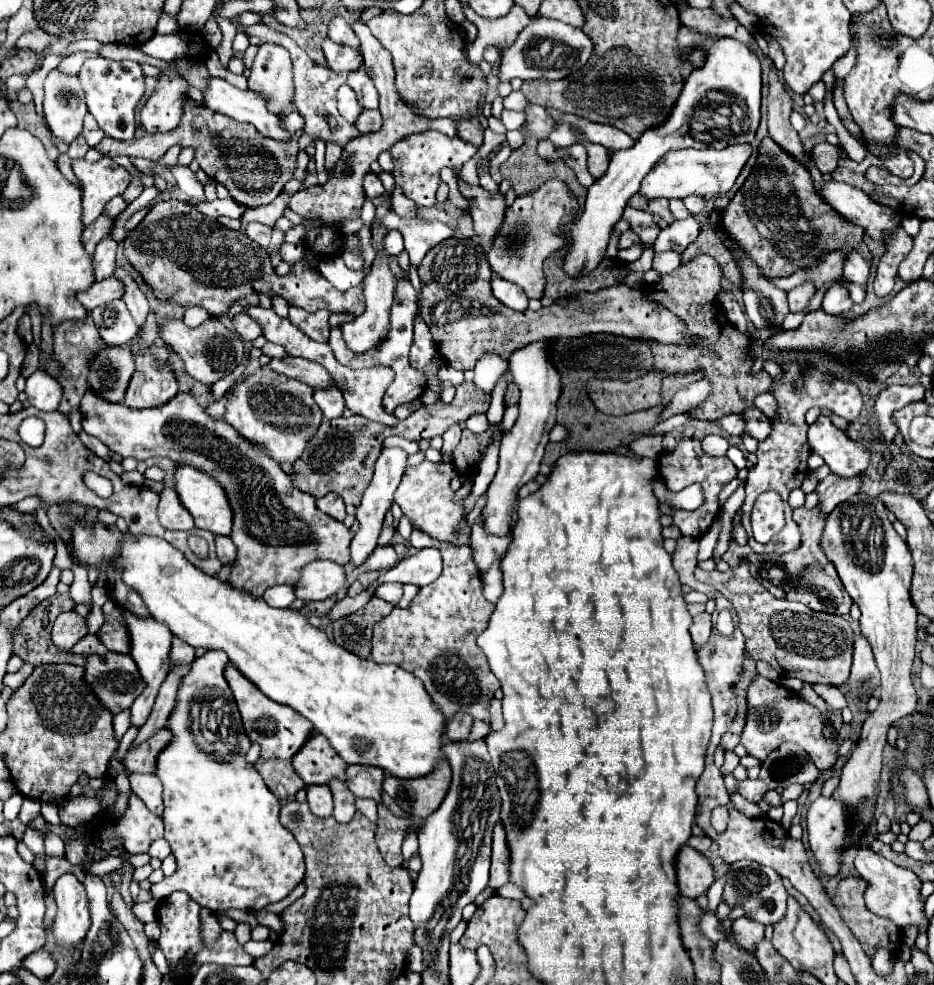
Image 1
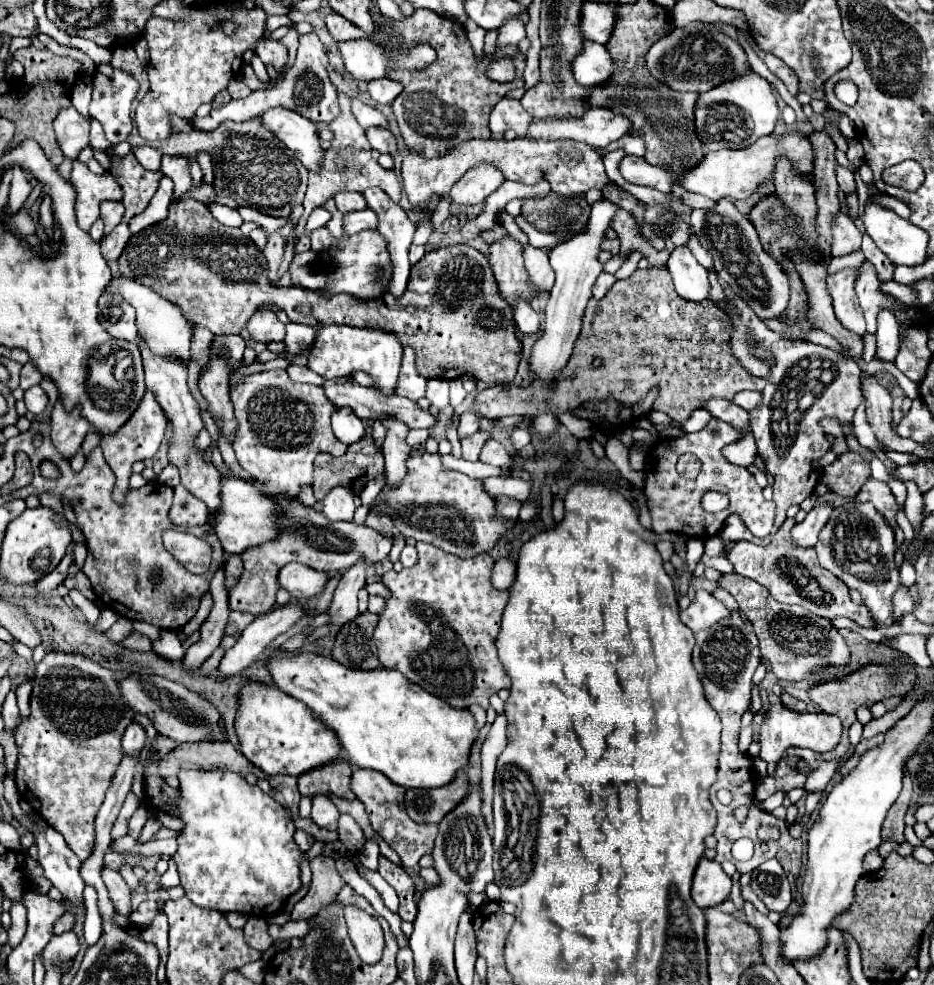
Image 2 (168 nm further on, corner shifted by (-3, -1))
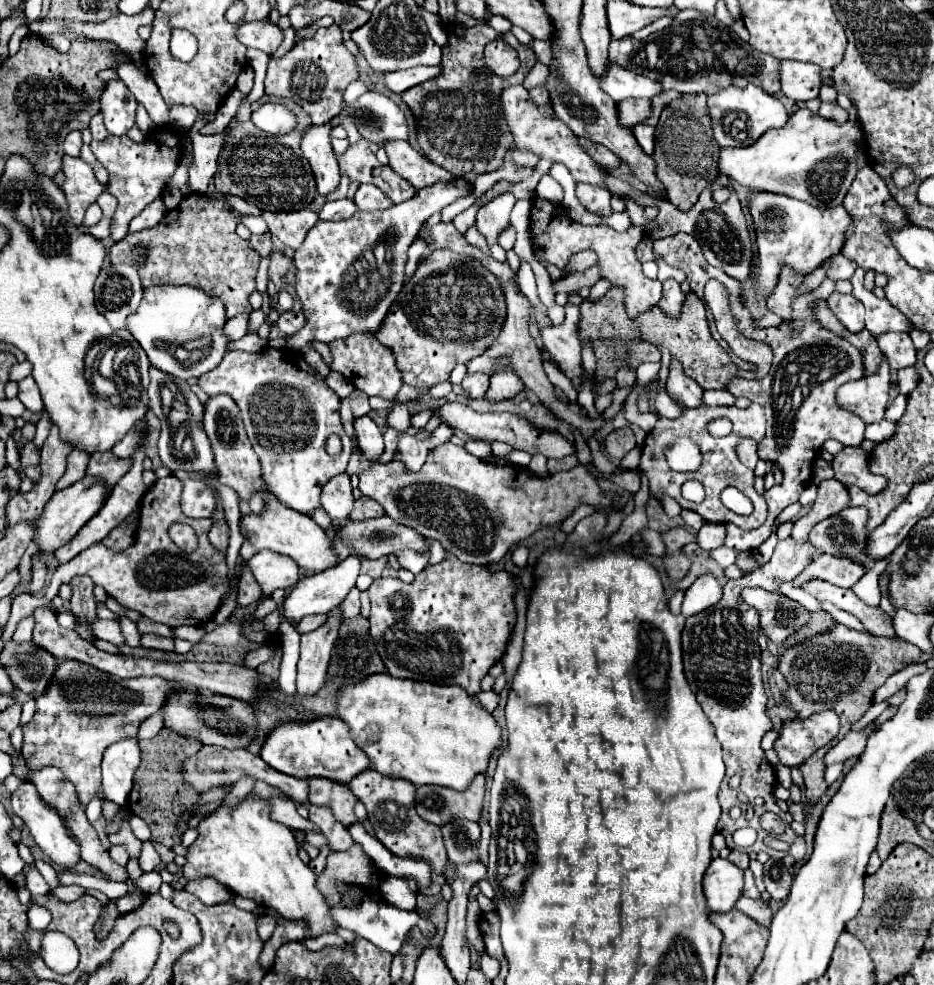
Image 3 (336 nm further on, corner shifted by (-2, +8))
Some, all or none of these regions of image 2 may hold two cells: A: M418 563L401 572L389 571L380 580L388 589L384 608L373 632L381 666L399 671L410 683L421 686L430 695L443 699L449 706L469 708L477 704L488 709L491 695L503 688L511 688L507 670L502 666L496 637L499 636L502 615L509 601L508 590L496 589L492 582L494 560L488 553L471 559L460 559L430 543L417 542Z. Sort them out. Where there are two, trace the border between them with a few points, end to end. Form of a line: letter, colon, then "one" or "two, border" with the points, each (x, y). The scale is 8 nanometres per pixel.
A: one

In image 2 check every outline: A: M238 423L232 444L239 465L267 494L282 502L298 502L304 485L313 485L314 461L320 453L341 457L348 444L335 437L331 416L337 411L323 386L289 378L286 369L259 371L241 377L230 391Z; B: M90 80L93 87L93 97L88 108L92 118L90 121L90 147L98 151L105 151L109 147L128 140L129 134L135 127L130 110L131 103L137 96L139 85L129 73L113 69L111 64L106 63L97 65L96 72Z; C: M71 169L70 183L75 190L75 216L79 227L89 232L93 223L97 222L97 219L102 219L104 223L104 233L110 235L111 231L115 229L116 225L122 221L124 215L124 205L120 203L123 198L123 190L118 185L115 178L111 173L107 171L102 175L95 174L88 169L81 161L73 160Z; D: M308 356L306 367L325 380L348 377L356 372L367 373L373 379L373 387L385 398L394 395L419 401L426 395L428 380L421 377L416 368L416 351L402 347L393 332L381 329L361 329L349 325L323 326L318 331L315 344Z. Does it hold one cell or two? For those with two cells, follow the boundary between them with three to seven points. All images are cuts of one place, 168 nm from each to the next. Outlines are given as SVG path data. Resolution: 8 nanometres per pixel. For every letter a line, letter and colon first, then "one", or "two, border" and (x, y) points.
A: one
B: two, border (92, 119), (94, 118), (101, 125), (104, 137), (111, 146)
C: two, border (119, 201), (104, 200), (99, 205), (100, 217)
D: two, border (404, 348), (397, 375), (396, 394)

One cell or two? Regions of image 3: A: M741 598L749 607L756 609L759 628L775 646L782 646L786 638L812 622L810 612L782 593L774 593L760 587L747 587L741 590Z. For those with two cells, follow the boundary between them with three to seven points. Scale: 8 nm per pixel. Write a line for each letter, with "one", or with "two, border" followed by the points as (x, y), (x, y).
A: one

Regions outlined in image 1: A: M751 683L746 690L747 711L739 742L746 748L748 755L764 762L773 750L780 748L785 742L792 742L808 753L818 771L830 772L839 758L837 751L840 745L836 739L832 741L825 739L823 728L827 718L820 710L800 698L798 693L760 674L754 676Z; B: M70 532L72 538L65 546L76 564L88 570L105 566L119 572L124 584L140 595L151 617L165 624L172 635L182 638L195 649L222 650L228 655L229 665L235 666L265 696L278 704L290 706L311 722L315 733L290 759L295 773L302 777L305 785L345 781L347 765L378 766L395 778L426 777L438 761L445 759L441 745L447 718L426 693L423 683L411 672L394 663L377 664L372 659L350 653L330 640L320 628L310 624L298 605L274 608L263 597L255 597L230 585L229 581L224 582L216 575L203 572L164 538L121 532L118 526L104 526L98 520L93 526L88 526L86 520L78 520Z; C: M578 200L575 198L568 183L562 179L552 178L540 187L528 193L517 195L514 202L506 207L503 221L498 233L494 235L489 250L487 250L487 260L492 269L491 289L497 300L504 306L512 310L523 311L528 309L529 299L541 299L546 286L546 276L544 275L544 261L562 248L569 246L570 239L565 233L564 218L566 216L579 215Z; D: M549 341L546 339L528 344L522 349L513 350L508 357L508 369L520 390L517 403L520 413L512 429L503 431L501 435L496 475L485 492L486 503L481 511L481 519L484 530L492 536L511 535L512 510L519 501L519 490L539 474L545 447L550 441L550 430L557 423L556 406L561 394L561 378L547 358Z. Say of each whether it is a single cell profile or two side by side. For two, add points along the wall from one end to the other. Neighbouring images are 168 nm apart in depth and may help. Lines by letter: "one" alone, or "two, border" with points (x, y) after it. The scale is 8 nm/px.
A: one
B: two, border (315, 733), (321, 733), (329, 745), (347, 764)
C: two, border (493, 274), (495, 273), (515, 283), (528, 299)
D: one

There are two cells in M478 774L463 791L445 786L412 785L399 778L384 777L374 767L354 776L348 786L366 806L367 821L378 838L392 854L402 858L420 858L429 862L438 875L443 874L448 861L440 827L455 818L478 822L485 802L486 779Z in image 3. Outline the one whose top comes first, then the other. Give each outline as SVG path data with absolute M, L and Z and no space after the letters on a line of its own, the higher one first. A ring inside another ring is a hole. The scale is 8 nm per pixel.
M374 767L367 768L354 776L348 784L352 793L366 806L367 821L373 826L378 838L392 854L402 858L420 858L429 862L438 875L443 874L448 861L440 827L426 822L415 810L416 785L399 778L384 777Z
M478 774L463 791L445 786L417 786L415 810L423 820L441 827L455 818L478 822L485 802L486 779Z

